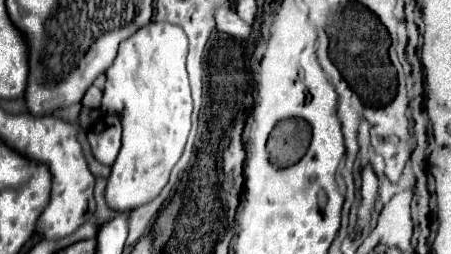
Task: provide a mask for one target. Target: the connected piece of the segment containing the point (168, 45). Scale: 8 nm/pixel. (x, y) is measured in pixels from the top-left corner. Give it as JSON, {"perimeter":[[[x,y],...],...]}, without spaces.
{"perimeter":[[[151,21],[119,45],[119,53],[107,69],[100,110],[105,115],[119,115],[123,123],[123,145],[105,187],[105,201],[113,211],[153,201],[167,185],[171,169],[185,149],[193,111],[185,57],[185,31],[173,23]]]}

